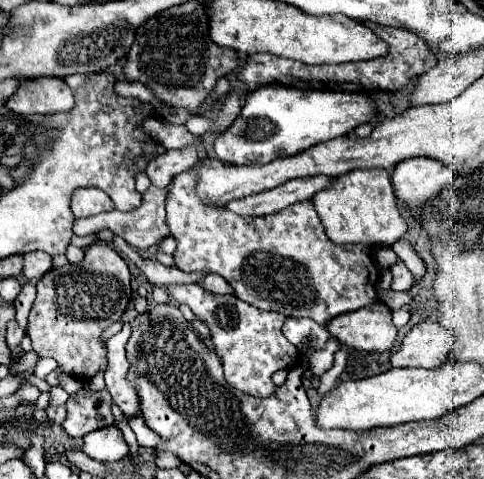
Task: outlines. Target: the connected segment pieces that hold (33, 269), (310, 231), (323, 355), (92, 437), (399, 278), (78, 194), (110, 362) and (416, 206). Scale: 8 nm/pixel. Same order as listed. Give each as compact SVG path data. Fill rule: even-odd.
M33 251L33 253L23 255L23 271L21 271L21 275L27 277L29 281L41 279L49 269L51 269L51 257L47 253Z
M187 169L185 173L179 173L173 177L165 209L167 209L167 227L177 241L177 249L173 253L173 267L181 271L203 271L217 273L223 279L231 283L235 289L235 295L249 305L255 305L257 309L265 311L277 311L285 317L309 317L321 325L325 325L329 319L337 317L339 313L355 311L361 307L367 307L377 301L377 279L379 271L375 267L375 261L371 259L371 247L363 247L363 269L361 269L361 245L335 245L327 239L323 225L315 213L315 207L311 201L293 203L285 207L279 213L265 215L265 217L241 217L237 213L231 213L223 207L211 207L201 203L201 199L195 193L197 187L197 173L193 169Z
M330 338L323 351L315 351L309 355L311 373L313 373L315 377L321 377L325 371L331 369L331 365L333 365L333 355L335 355L335 351L339 350L339 347L341 347L339 341L336 341L335 338Z
M109 425L85 435L81 451L97 461L119 461L129 455L129 445L123 433L115 425Z
M405 263L393 265L391 273L393 273L393 283L391 283L393 291L407 291L411 287L413 275L409 273L409 269L405 269Z
M85 187L73 193L71 211L75 217L91 217L111 209L113 209L113 201L97 187Z
M123 325L123 331L113 335L107 343L107 369L105 369L105 385L111 393L113 403L117 404L125 417L141 415L141 403L137 391L127 381L129 361L125 357L125 341L129 339L129 325Z
M411 157L395 167L391 179L399 201L415 215L449 185L453 171L435 157Z

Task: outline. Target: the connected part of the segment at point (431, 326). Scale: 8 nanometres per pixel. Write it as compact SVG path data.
M425 319L405 335L399 351L391 355L391 365L433 369L451 357L451 345L451 331L435 319Z

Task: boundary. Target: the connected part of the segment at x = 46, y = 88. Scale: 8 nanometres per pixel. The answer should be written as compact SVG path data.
M37 77L35 81L25 81L11 97L7 97L5 107L13 113L57 113L73 109L73 91L57 77Z

